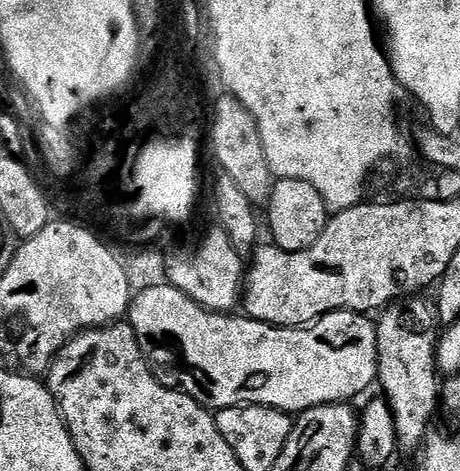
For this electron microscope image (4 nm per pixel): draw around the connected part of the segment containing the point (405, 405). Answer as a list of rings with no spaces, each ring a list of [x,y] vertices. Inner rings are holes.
[[[408,297],[397,301],[383,308],[375,320],[378,345],[376,378],[378,387],[384,390],[382,398],[392,410],[396,446],[401,452],[419,452],[433,430],[432,418],[436,411],[438,415],[442,403],[442,383],[439,378],[436,380],[436,304],[431,298],[424,298],[428,297]]]

